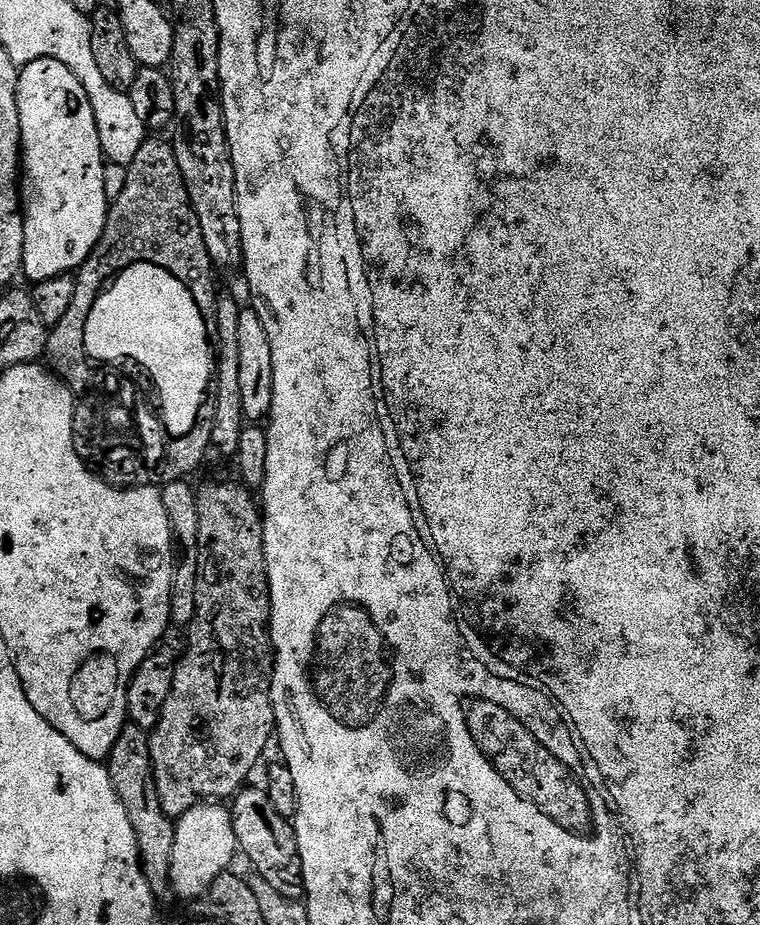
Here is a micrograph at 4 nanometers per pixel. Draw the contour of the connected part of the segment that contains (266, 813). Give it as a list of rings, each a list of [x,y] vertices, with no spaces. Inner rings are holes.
[[[248,786],[237,792],[230,804],[232,825],[239,851],[256,867],[255,875],[261,880],[270,882],[270,886],[274,886],[278,894],[291,900],[303,901],[304,871],[293,821],[278,814],[278,810],[274,810],[274,802],[270,802],[263,787],[252,787]]]

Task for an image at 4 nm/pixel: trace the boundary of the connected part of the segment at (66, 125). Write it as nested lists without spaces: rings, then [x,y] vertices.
[[[42,58],[35,60],[20,68],[20,81],[18,82],[18,118],[20,119],[20,147],[22,149],[22,211],[24,213],[24,267],[23,279],[32,280],[33,285],[46,282],[50,278],[58,278],[75,273],[88,261],[92,251],[98,246],[98,242],[104,233],[104,227],[108,221],[110,201],[106,198],[106,178],[104,169],[106,159],[99,141],[98,124],[95,122],[94,109],[90,106],[86,90],[82,82],[60,60]]]

